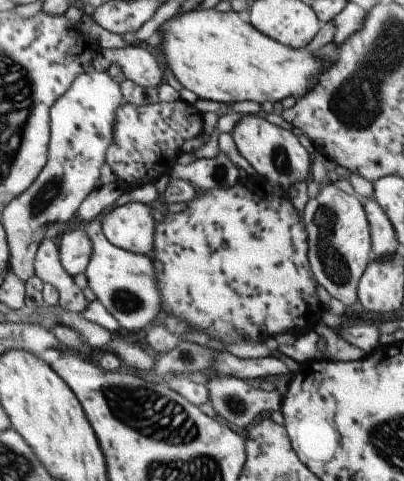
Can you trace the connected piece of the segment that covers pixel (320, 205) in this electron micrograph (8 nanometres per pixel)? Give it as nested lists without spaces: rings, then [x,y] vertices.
[[[332,181],[319,186],[316,196],[308,198],[301,215],[307,230],[311,270],[320,287],[341,304],[357,301],[357,285],[364,268],[374,259],[369,225],[360,199],[334,187]]]

